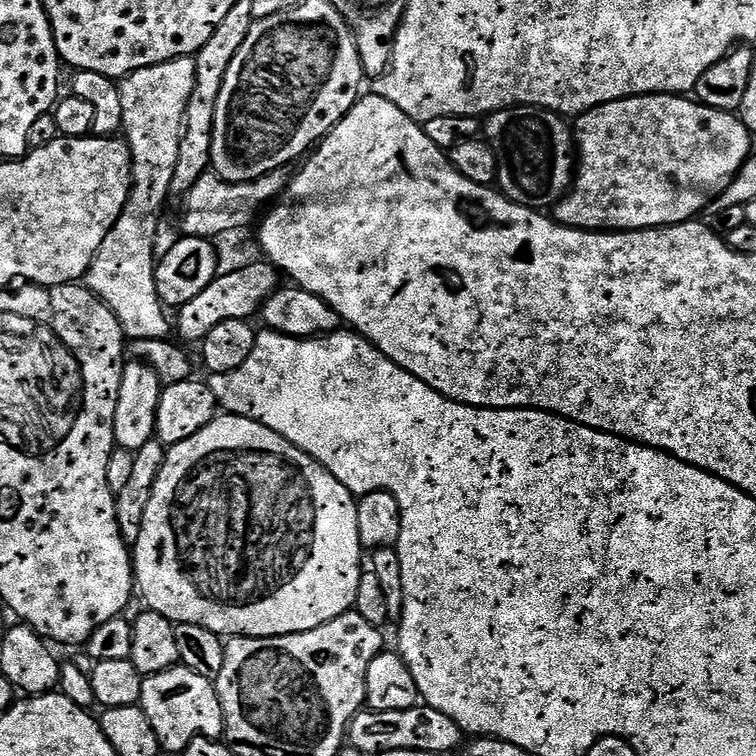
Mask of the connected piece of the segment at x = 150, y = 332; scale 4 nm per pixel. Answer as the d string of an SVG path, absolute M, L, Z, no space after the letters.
M183 56L182 58L174 58L170 62L158 62L158 66L146 66L142 70L132 72L119 81L120 93L122 94L122 110L124 111L124 126L123 131L128 132L126 135L126 143L128 149L132 151L132 195L128 198L128 204L124 207L124 213L118 218L118 222L110 230L110 234L106 234L106 242L102 242L102 250L98 250L98 254L94 258L94 262L90 266L86 277L86 286L92 291L103 304L110 306L110 310L118 318L118 322L122 326L125 337L129 341L138 339L169 339L170 333L170 316L166 311L165 305L160 303L160 295L156 289L156 266L158 263L158 251L156 252L156 215L164 208L164 203L167 202L168 196L172 192L172 183L174 182L174 166L178 166L178 146L180 139L184 133L184 115L187 112L187 106L190 102L190 96L194 94L194 82L196 81L196 57Z

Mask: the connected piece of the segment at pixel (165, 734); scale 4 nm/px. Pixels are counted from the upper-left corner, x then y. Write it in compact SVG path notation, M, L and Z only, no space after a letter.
M177 666L162 674L143 677L138 706L146 718L150 718L150 726L154 726L154 734L158 734L158 742L165 753L182 750L199 736L219 740L224 735L224 711L215 683L189 668Z

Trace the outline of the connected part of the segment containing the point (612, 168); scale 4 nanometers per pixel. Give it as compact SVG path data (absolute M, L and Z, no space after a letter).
M653 94L650 96L631 96L625 100L606 102L594 110L584 112L574 124L574 139L578 145L578 171L573 179L571 188L555 205L554 219L557 224L568 228L583 228L586 232L641 232L644 228L669 228L671 224L687 224L695 221L700 211L707 209L716 197L723 194L730 182L739 174L741 166L753 155L753 133L749 132L744 121L736 112L714 110L710 106L697 103L695 99L684 94Z

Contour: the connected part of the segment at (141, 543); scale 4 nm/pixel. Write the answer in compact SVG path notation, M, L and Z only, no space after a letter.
M231 414L217 415L215 420L211 420L202 430L198 430L198 434L194 434L194 438L186 438L186 442L178 442L171 445L167 449L164 465L158 474L158 482L154 482L154 494L150 494L150 506L146 506L146 518L142 518L142 534L138 534L138 538L134 541L134 584L144 595L144 600L151 611L162 614L173 624L193 624L194 626L206 626L206 630L214 630L222 638L231 638L234 636L285 636L286 634L294 634L295 632L305 632L306 630L314 630L318 626L322 626L326 622L330 622L334 618L338 618L344 612L353 611L356 595L358 594L358 582L362 565L360 565L360 552L362 553L362 545L360 542L360 531L358 530L358 510L356 505L357 497L352 495L350 490L346 490L346 486L342 482L338 482L338 478L334 478L334 474L319 464L314 458L310 458L310 454L306 454L302 450L298 450L298 446L294 446L290 442L286 442L286 438L282 438L274 430L270 430L266 426L262 426L258 422L254 422L245 416L233 416Z

